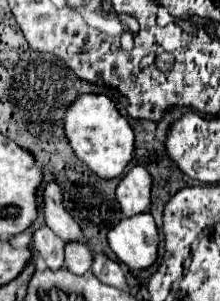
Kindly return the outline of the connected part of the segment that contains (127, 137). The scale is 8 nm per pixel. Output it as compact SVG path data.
M94 93L80 95L68 107L64 121L66 121L64 131L66 131L66 137L68 137L74 153L98 177L116 179L124 173L124 169L132 161L132 153L134 153L134 131L106 95L94 95Z

